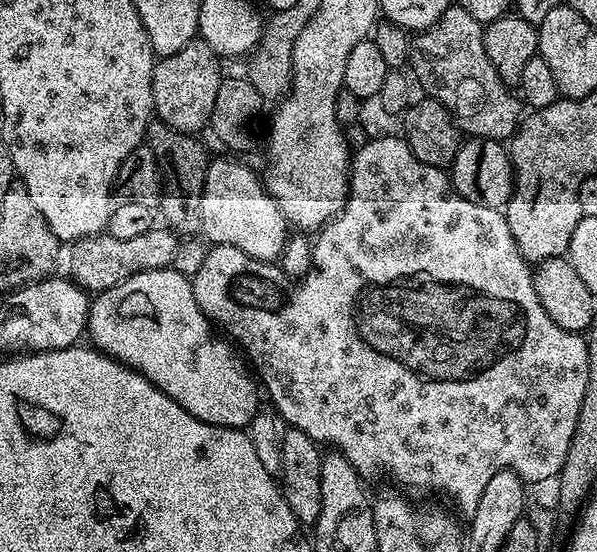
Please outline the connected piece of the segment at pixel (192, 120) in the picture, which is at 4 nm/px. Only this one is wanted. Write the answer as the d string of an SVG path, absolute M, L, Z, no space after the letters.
M194 40L179 52L160 59L153 68L153 109L160 121L173 129L192 134L210 125L215 108L215 92L223 77L219 56L206 42Z

